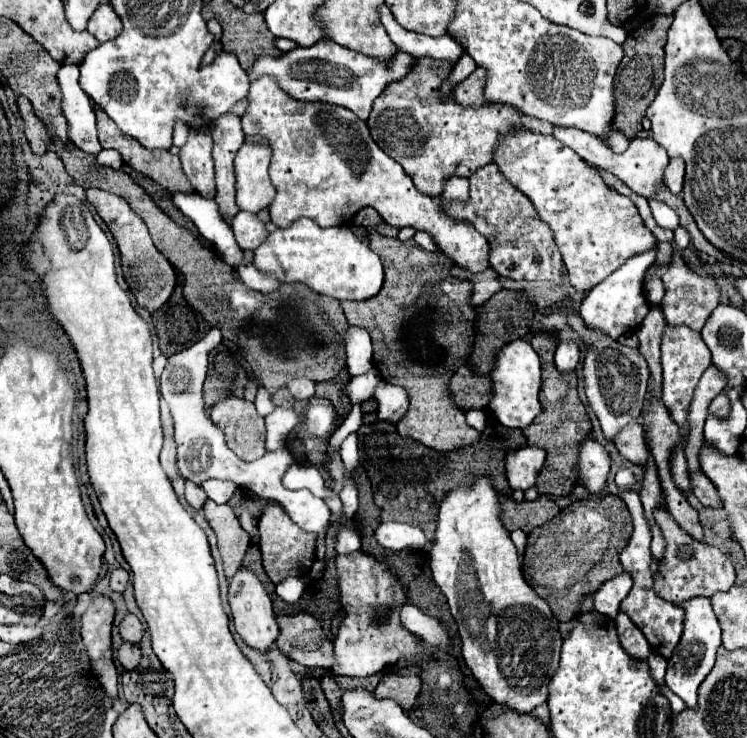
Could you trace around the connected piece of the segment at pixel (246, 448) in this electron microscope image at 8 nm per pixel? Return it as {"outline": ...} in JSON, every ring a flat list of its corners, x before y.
{"outline":[[227,397,211,409,209,417,225,433,229,449,239,459,249,463,263,457,265,421,259,417,251,401]]}

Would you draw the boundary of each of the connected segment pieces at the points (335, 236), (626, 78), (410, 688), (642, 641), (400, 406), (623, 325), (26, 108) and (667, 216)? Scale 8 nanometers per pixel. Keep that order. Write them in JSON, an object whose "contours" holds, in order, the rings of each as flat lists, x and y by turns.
{"contours":[[[301,217,297,221,293,221,289,227,285,229,275,229,257,249,255,249,255,261,253,265,261,271,261,273,271,273,275,275,275,279,279,283,303,283,307,285,311,291,327,295,327,297,335,297,335,299,351,299,351,301,365,301,371,299,379,293,381,285,384,282,384,267,381,265,379,255,375,255,369,245,361,243,353,231,345,225,339,227,319,227,317,223,313,223,307,217]],[[655,15,649,17,639,29,631,31,627,41,623,43,623,59,615,77,615,99,617,99,617,115,615,129,623,131,629,139,633,139,641,131,641,119,645,117,645,109,655,99,661,83,663,83,663,45,667,41,667,31,671,27,673,15]],[[385,675,381,683,375,689,377,699,393,699,401,705,403,711,409,711,417,699,417,693,421,689,419,677,397,677,397,675]],[[619,613,615,617,615,627,617,627,619,643,625,649,625,653,637,661,647,661,647,657,651,655,651,649,643,633,635,627,635,623,625,613]],[[381,381,381,385,375,391,375,399,379,403,379,411,377,411,379,419,387,421,391,425,397,425,409,409,409,395,399,385]],[[657,248,628,259,621,269,613,271,603,283,589,291,589,295,579,307,579,313,589,327,603,329,607,335,619,337,627,329,637,329,641,325,641,321,649,313,649,303,643,293,644,276,655,261,656,255]],[[19,95,17,97,17,107,19,107,19,113,23,117,23,125,25,125,25,137,29,141,29,147,35,155,43,155,47,151,47,145,49,145,49,135,47,135,47,129,39,123,39,117,33,113,33,107,29,103,27,97]],[[649,199,649,205,651,205,653,217,655,217,655,221,657,221,659,227,663,227,663,229,675,229,679,225,677,213,671,207,667,207,665,203,659,203,659,201]]]}

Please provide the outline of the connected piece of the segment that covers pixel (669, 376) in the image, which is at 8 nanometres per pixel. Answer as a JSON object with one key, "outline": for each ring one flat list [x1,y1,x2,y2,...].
{"outline":[[665,327,663,341,661,341,661,365,663,365,663,389,661,389,661,401,667,407,671,419,679,425,683,441,687,441,689,427,687,427,687,411,695,393,695,387,699,383,699,377,703,371,711,365,711,351,703,343,701,333,691,331,689,327]]}

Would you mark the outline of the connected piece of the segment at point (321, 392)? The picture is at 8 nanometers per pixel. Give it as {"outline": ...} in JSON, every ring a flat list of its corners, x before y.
{"outline":[[341,371,335,379,331,381,323,381,323,383,317,383,317,397,319,399,327,399,333,403,335,411,337,411,337,421,343,421,347,417,347,413,351,411,351,403,347,399,347,395,343,393,345,385,349,383,349,373,347,371]]}

